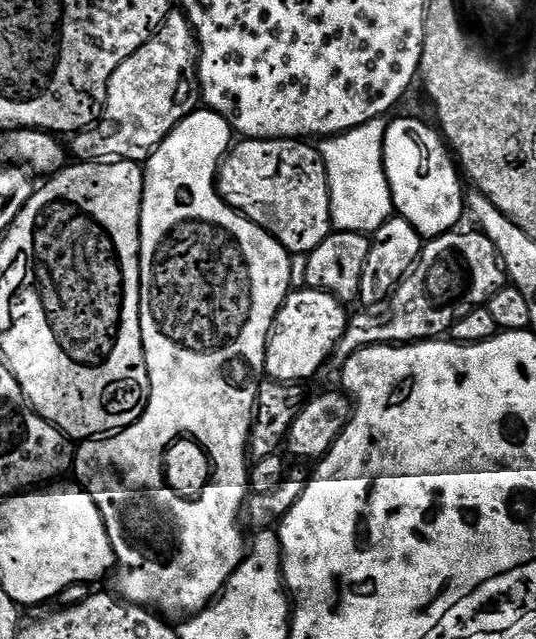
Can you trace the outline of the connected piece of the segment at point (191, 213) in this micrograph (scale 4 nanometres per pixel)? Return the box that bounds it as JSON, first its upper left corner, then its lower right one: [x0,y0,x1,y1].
[75,107,293,619]

